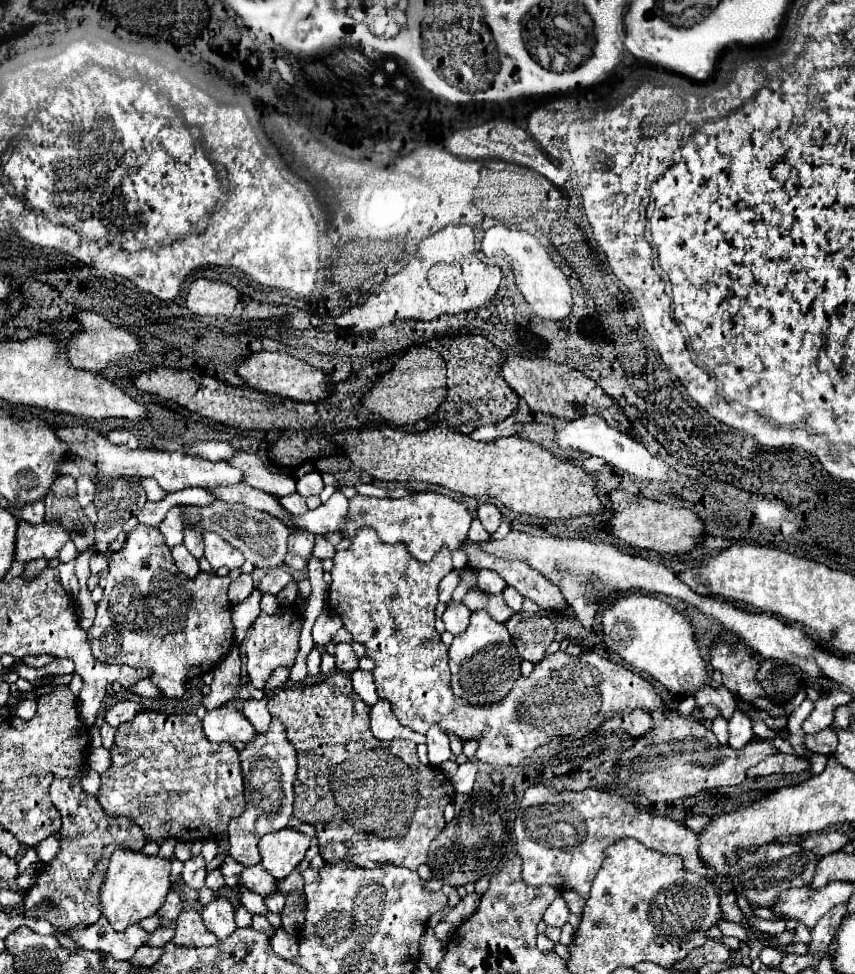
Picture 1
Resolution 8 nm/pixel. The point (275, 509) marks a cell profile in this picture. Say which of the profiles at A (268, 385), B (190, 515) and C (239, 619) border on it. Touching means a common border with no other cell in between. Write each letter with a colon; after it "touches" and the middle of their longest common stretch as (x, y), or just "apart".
A: apart
B: touches (251, 508)
C: apart

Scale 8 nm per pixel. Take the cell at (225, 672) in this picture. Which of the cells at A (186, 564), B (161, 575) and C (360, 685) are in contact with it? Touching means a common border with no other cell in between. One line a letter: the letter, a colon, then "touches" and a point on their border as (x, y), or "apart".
A: apart
B: touches (222, 657)
C: apart

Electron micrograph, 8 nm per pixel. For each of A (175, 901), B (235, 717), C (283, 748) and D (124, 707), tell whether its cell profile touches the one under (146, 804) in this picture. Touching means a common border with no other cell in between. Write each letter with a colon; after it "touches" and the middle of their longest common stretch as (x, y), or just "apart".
A: apart
B: touches (211, 740)
C: touches (245, 802)
D: touches (129, 720)

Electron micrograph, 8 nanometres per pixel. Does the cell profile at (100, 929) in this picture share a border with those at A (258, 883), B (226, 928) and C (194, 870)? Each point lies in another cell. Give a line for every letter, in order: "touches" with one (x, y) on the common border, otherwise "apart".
A: apart
B: apart
C: apart

